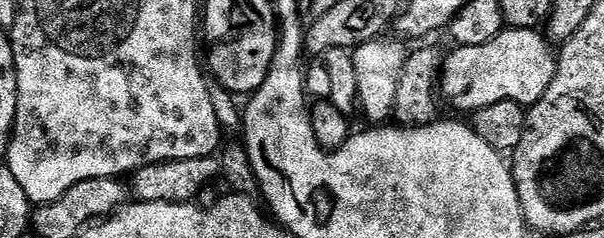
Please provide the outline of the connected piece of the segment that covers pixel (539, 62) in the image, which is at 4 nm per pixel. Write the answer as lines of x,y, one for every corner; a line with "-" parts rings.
506,27
505,31
500,32
495,38
491,38
491,42
483,42
483,46
454,47
452,49
454,52
451,53
450,56
446,55
444,57
439,77
439,92
443,97
444,103
446,100
451,107
458,108
461,112
469,112
469,114
476,114
481,108
493,106
499,102
507,102
508,100
524,106
532,106
532,104
534,104
534,102
536,102
539,98
543,98
543,94
547,90
547,86
551,86
553,84
553,75
557,72
557,56
555,55
555,48
553,52
552,46
540,36
541,34
542,33
540,31
531,28

